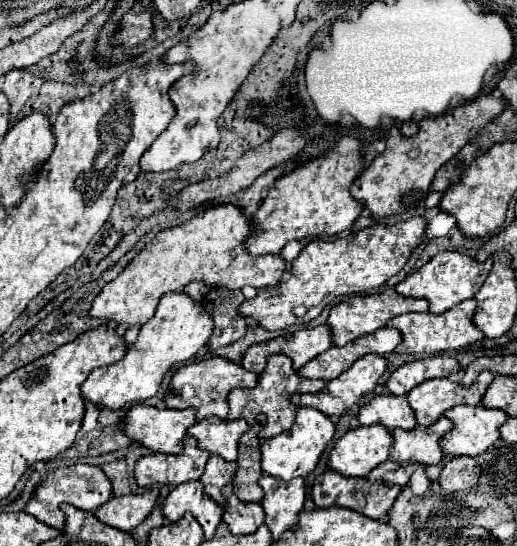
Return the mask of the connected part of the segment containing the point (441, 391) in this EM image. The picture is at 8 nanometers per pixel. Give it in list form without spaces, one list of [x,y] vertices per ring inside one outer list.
[[[484,371],[470,387],[452,383],[450,379],[430,379],[408,393],[408,403],[416,413],[418,425],[428,427],[436,419],[440,419],[446,409],[454,405],[478,405],[492,379],[492,371]]]

